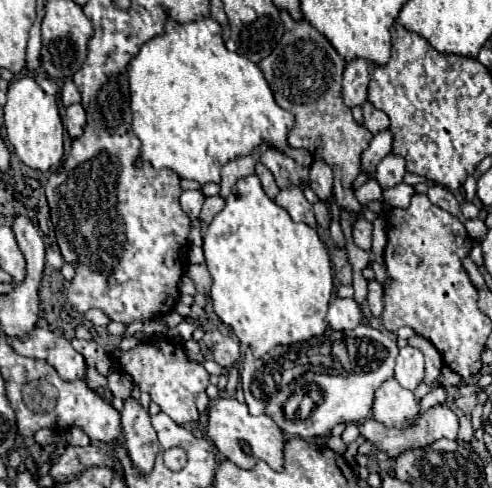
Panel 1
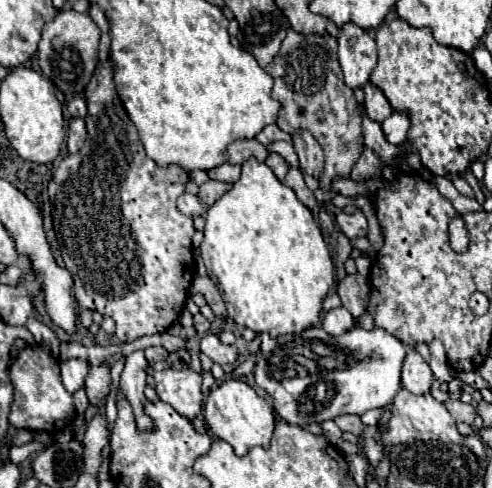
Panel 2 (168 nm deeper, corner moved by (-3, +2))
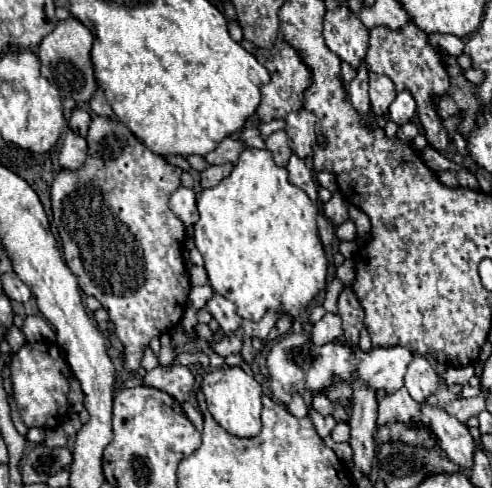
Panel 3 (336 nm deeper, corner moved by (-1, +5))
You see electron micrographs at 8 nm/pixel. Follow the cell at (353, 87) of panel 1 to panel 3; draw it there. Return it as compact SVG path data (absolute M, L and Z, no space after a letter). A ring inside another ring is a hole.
M336 6L324 14L324 40L326 46L340 56L340 60L358 68L360 60L368 52L370 34L358 16L350 14L350 8Z

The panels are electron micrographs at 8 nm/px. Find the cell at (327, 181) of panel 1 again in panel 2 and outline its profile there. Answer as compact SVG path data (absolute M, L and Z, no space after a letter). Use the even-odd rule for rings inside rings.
M302 131L292 137L294 137L294 149L300 157L302 169L308 175L312 175L314 179L320 179L320 175L324 171L324 151L320 149L318 141L308 131Z

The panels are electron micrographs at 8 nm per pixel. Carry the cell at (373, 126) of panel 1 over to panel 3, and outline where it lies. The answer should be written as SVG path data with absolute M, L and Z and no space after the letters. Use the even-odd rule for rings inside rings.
M370 74L370 106L376 116L388 112L388 106L394 102L396 90L394 82L384 74Z

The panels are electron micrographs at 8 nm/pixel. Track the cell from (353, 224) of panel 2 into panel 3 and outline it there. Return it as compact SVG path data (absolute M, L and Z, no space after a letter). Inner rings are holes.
M334 192L334 194L332 194L332 198L324 204L324 208L322 208L322 210L324 210L326 218L328 218L328 220L332 220L336 226L348 220L346 200L344 200L344 198L342 198L342 194L338 194L338 192Z

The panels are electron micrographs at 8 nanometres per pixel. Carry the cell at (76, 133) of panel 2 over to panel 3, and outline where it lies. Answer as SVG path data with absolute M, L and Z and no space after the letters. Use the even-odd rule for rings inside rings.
M70 130L64 138L64 144L58 154L60 166L64 170L78 170L78 166L82 166L82 162L86 160L86 150L88 150L86 140Z

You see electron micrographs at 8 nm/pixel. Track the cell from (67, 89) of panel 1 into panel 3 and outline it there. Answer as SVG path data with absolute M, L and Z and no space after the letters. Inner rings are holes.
M82 106L74 108L72 118L70 118L70 122L68 122L70 130L74 130L76 134L86 136L86 134L88 134L88 124L90 124L90 112L88 112L86 108L82 108Z

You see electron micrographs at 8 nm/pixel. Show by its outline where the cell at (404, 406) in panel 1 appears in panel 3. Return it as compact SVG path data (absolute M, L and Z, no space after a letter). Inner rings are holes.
M422 404L422 414L412 422L428 426L432 436L440 440L440 448L446 452L446 456L452 462L458 462L458 466L462 466L464 472L468 472L474 466L476 442L470 436L466 424L458 422L448 412L428 404Z

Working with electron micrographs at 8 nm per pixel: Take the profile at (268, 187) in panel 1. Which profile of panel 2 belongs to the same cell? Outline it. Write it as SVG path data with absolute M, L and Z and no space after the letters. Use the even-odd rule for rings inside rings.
M270 153L268 155L268 159L266 159L266 165L276 173L276 177L280 179L280 181L284 181L284 177L286 177L286 173L288 173L288 163L278 155L278 153Z

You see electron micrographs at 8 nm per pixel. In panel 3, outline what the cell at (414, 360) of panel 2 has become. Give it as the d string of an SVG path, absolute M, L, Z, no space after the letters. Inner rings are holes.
M414 354L414 360L410 362L406 378L404 378L404 386L408 388L410 396L416 402L426 402L428 396L436 394L440 386L440 378L426 356Z

